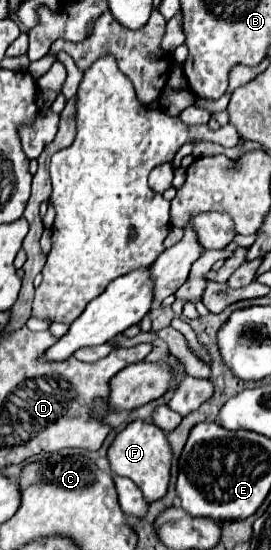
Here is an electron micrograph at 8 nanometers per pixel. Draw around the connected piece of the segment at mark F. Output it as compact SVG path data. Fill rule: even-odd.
M145 421L129 423L115 437L113 445L109 447L107 459L111 463L111 473L131 479L143 491L143 497L147 499L147 503L153 503L153 501L159 501L165 497L169 479L171 479L173 453L171 453L165 433L159 431L159 427L155 427L153 423L145 423Z

